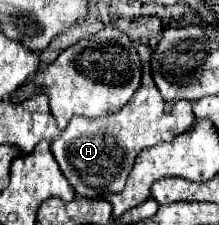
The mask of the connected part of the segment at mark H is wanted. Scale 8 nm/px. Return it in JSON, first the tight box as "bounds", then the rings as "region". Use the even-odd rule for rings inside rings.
{"bounds":[50,45,194,197],"region":[[[138,45],[138,55],[142,59],[142,83],[132,95],[130,103],[114,115],[102,119],[74,117],[68,127],[60,133],[56,141],[50,143],[50,151],[60,165],[60,171],[74,187],[78,197],[102,197],[106,193],[120,193],[126,185],[126,177],[132,169],[136,155],[152,145],[172,141],[180,133],[188,131],[194,123],[192,105],[182,101],[166,115],[162,113],[162,95],[150,79],[150,47]]]}

